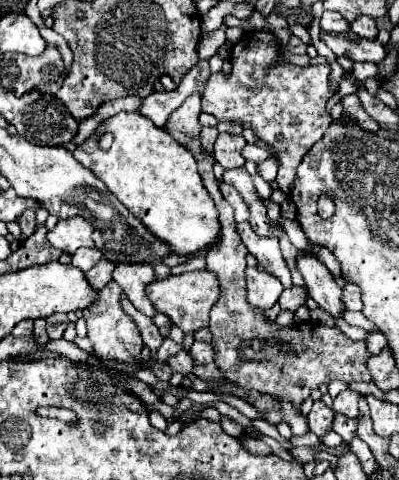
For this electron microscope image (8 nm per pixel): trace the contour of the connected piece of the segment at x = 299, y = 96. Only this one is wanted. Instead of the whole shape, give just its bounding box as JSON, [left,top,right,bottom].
[203,30,333,196]

